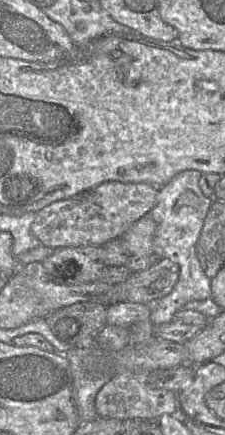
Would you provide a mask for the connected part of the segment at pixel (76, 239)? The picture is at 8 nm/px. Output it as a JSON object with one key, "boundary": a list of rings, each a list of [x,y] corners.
{"boundary":[[[107,181],[65,200],[55,201],[36,213],[32,234],[46,247],[102,246],[121,238],[130,226],[157,203],[160,187],[147,183]]]}

